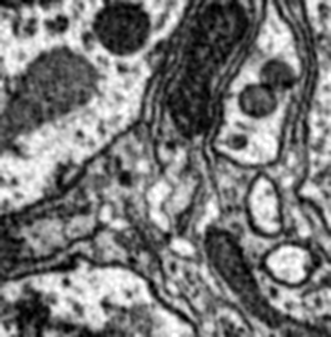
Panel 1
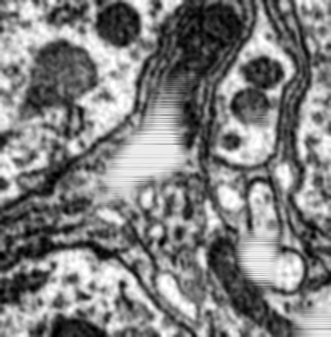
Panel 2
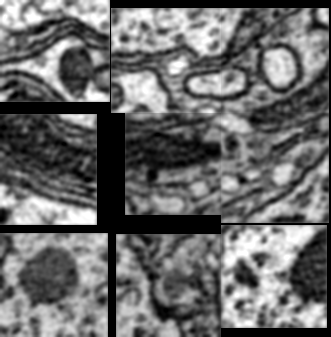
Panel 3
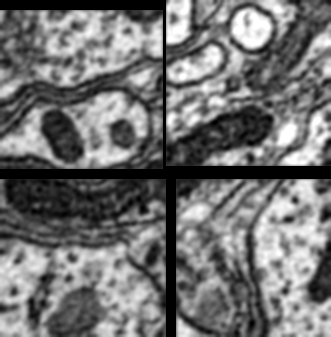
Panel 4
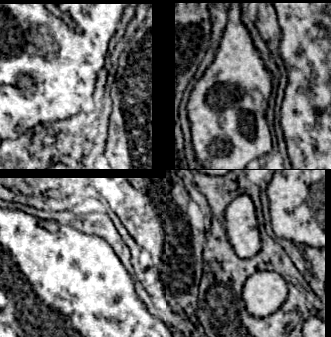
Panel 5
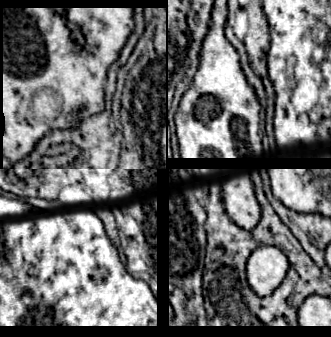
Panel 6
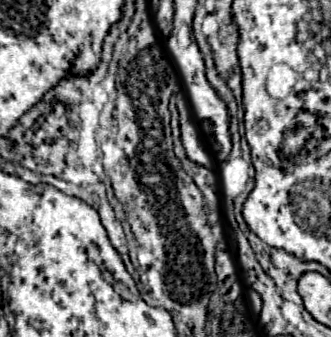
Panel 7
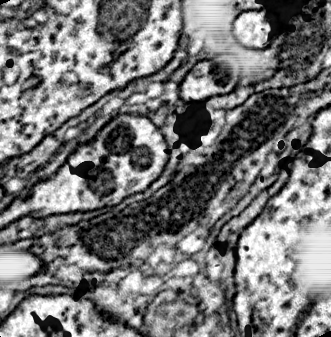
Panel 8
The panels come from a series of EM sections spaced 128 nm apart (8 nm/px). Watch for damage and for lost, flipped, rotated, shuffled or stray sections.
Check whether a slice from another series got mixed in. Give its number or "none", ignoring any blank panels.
none

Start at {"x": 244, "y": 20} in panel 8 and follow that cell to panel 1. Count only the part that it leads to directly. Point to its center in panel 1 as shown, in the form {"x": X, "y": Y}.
{"x": 291, "y": 264}

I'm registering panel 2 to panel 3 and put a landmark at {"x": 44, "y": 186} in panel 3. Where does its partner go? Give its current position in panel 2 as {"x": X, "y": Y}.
{"x": 143, "y": 61}

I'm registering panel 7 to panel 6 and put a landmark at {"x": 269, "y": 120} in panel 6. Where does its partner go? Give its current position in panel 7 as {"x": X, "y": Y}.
{"x": 248, "y": 110}

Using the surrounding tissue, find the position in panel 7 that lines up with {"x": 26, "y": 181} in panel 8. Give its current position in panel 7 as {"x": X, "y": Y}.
{"x": 195, "y": 43}

